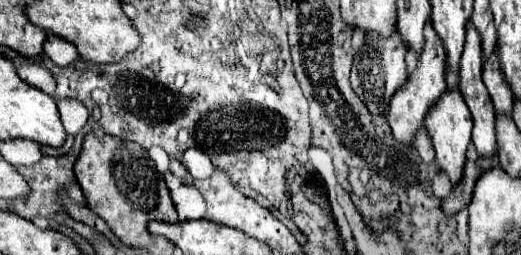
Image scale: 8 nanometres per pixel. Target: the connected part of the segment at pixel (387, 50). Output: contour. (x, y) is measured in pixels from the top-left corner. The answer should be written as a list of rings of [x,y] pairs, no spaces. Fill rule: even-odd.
[[[375,33],[365,35],[365,45],[353,59],[351,87],[357,93],[357,97],[363,103],[367,103],[373,115],[385,115],[389,109],[391,95],[395,95],[395,91],[407,83],[409,73],[405,69],[405,53],[407,53],[407,47],[397,33],[393,33],[391,37],[381,37]]]

